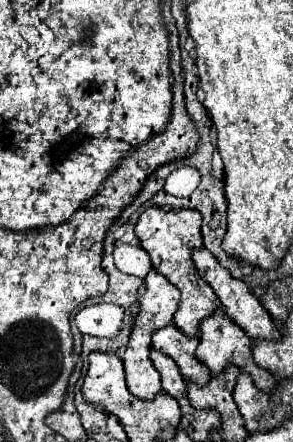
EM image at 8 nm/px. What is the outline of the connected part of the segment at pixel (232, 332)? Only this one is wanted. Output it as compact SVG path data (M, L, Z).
M217 310L211 318L205 318L201 322L201 336L199 336L199 346L197 346L195 354L197 354L197 360L201 360L211 370L211 376L221 374L221 370L225 370L225 366L235 364L241 372L245 372L245 374L249 374L253 378L253 384L259 390L265 390L265 392L277 390L277 380L267 370L259 368L253 362L251 338L247 338L247 334L237 324L233 324L233 320L223 310Z

